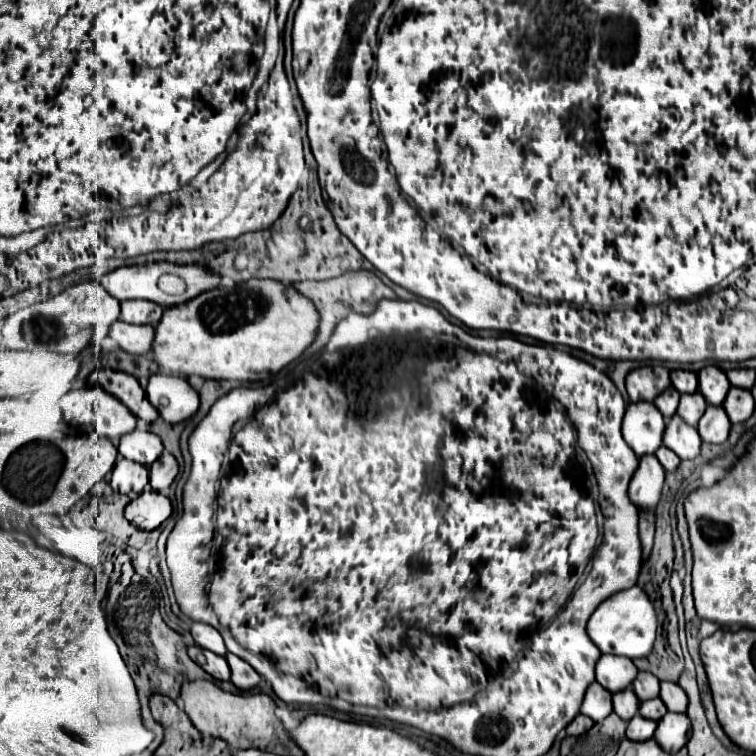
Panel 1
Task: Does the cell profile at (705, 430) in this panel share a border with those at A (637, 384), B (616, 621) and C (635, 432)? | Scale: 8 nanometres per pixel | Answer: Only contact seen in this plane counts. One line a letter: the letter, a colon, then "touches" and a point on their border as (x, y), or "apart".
A: apart
B: apart
C: apart

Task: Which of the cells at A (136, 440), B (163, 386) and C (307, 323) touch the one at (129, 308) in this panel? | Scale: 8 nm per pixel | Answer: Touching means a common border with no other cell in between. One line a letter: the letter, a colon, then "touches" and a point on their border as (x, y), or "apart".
A: apart
B: apart
C: touches (161, 317)

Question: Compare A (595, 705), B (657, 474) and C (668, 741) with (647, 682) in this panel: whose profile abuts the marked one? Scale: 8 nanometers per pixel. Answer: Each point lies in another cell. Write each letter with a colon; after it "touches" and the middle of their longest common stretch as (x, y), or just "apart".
A: apart
B: apart
C: apart

